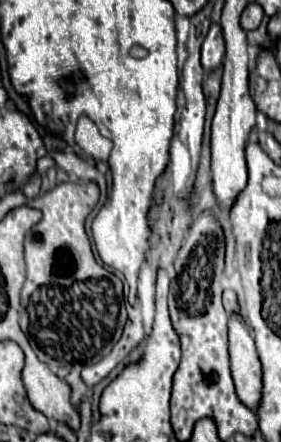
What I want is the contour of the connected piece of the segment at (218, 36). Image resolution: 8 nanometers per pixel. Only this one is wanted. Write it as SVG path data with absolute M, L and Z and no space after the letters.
M211 25L205 41L203 41L203 47L201 47L201 65L207 73L215 71L221 61L223 61L223 55L225 55L225 41L223 41L223 33L221 33L221 27L219 25Z

